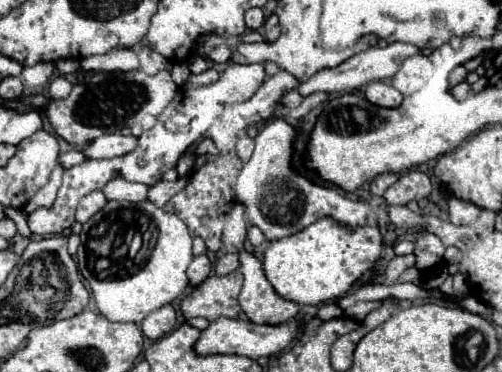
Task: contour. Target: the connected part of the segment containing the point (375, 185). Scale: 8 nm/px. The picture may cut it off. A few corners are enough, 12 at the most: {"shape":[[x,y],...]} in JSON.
{"shape":[[394,173],[378,175],[370,183],[372,195],[384,195],[398,181]]}

